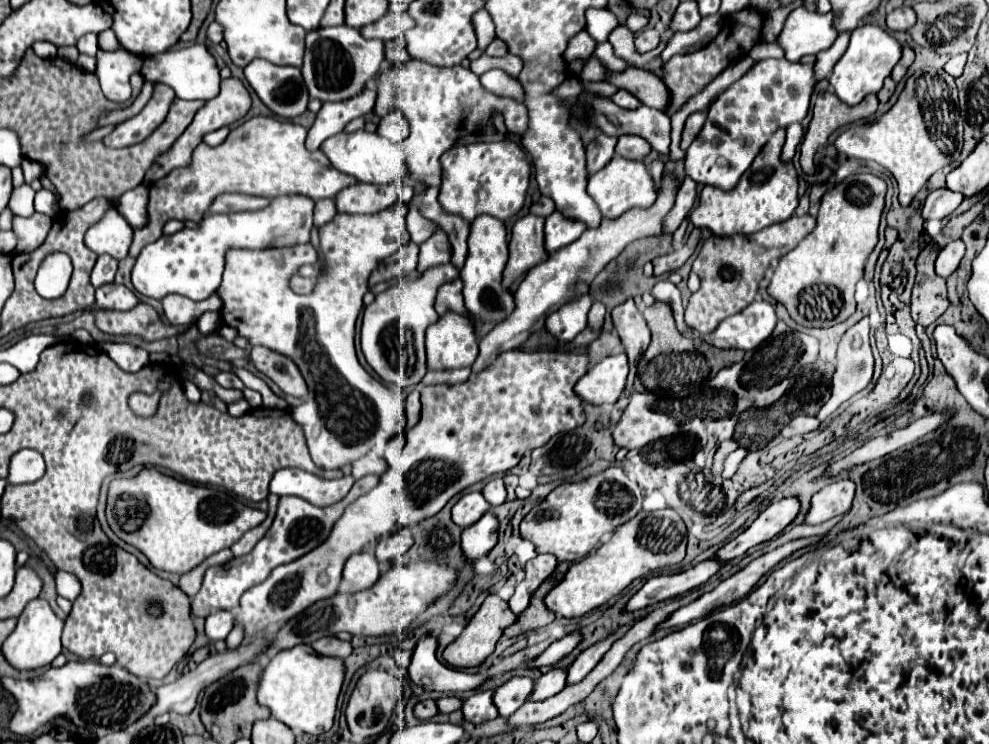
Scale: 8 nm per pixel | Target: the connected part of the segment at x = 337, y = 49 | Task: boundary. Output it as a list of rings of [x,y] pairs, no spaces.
[[[346,24],[334,26],[334,28],[316,28],[308,32],[306,36],[306,52],[304,52],[304,64],[302,64],[302,76],[306,82],[306,88],[310,92],[310,98],[318,98],[320,102],[336,102],[336,100],[348,100],[362,92],[368,80],[376,78],[380,72],[384,60],[384,42],[380,40],[366,40],[360,36],[356,28],[350,28]]]

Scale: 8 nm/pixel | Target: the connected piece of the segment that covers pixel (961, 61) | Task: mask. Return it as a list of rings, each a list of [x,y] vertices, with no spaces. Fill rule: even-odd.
[[[967,53],[956,54],[956,56],[952,56],[946,64],[944,64],[943,69],[950,74],[950,76],[954,76],[954,78],[958,78],[961,76],[964,70],[964,64],[967,62]]]

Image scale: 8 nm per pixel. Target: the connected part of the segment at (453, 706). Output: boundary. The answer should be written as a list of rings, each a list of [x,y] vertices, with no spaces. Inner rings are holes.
[[[442,696],[436,700],[436,706],[438,706],[438,712],[442,714],[450,714],[454,710],[458,710],[462,706],[462,700],[454,698],[454,696]]]

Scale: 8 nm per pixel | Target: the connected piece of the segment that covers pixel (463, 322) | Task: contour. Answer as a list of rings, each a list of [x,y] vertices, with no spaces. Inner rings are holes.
[[[448,312],[434,322],[426,330],[426,356],[428,370],[472,366],[478,356],[478,338],[470,318]]]

